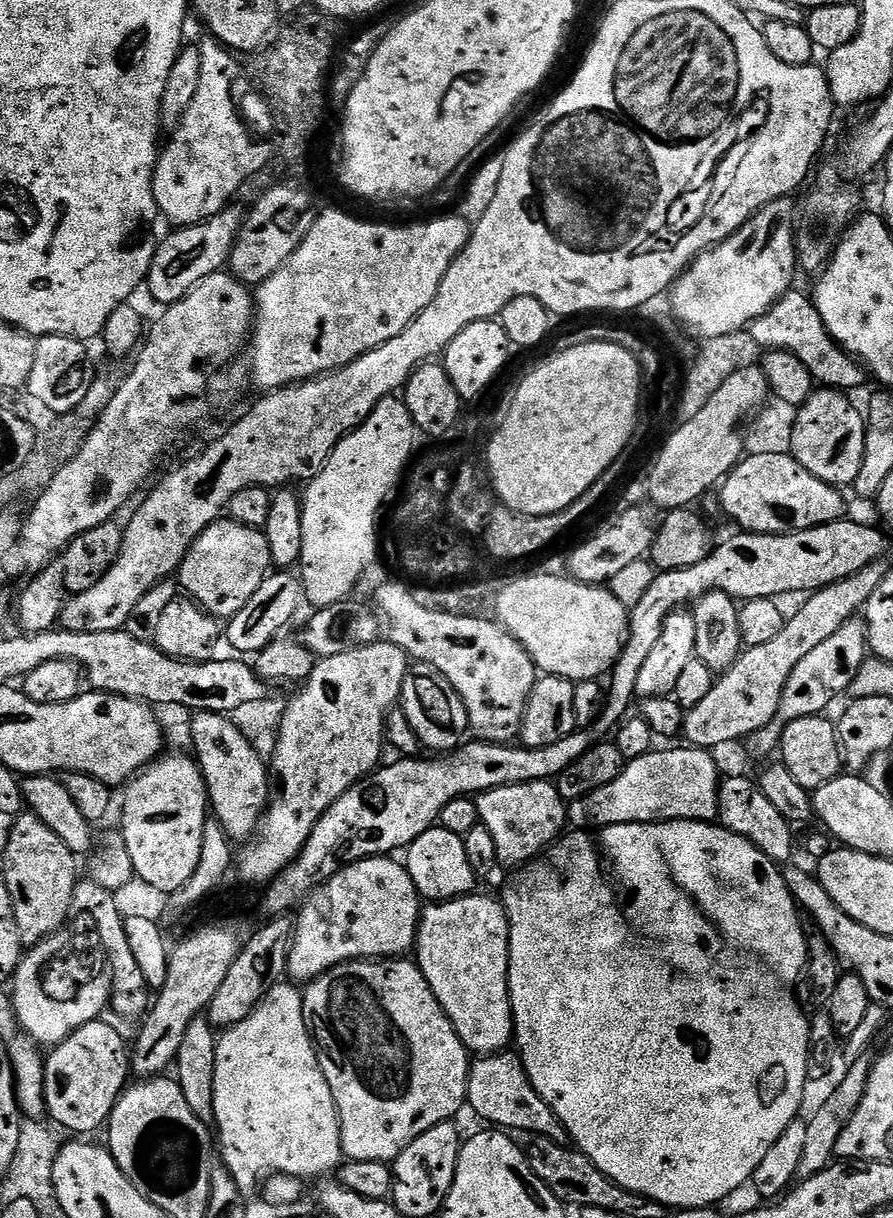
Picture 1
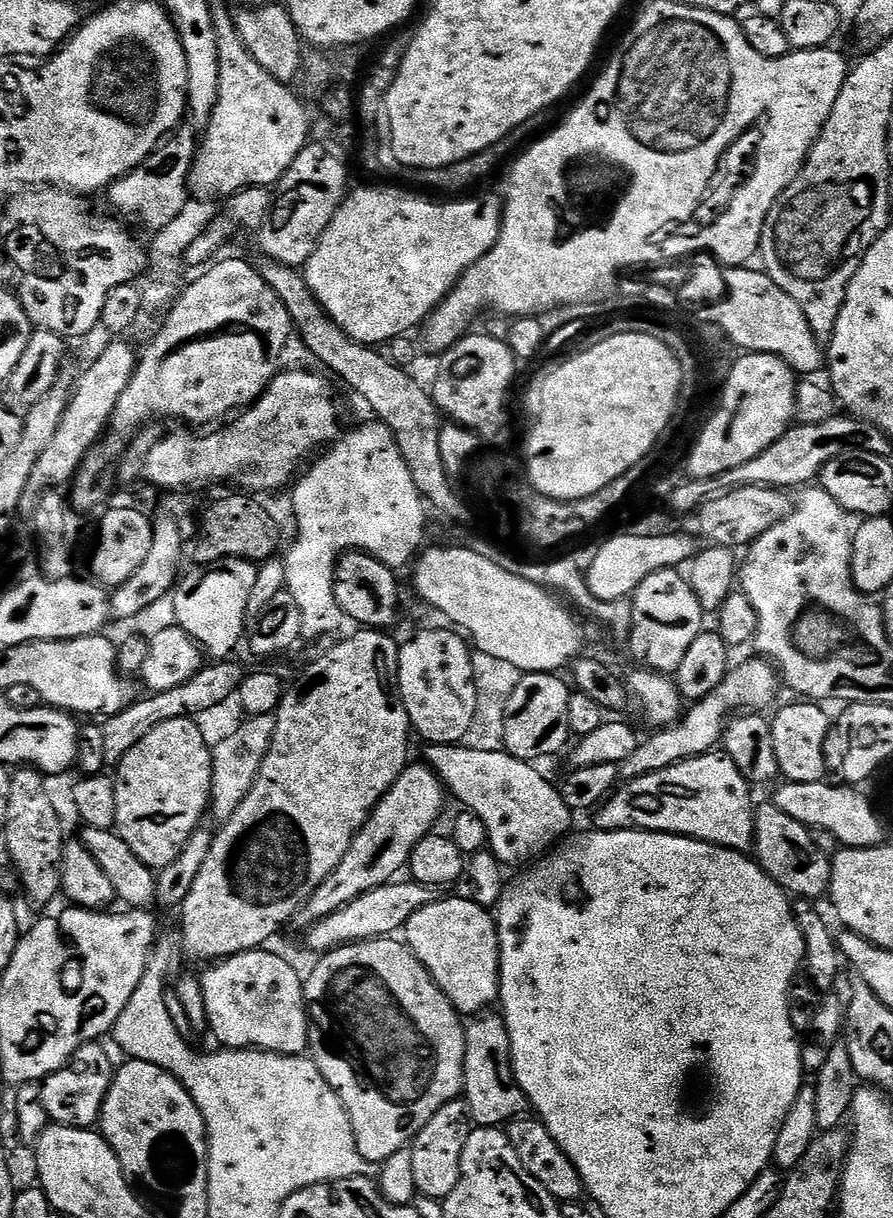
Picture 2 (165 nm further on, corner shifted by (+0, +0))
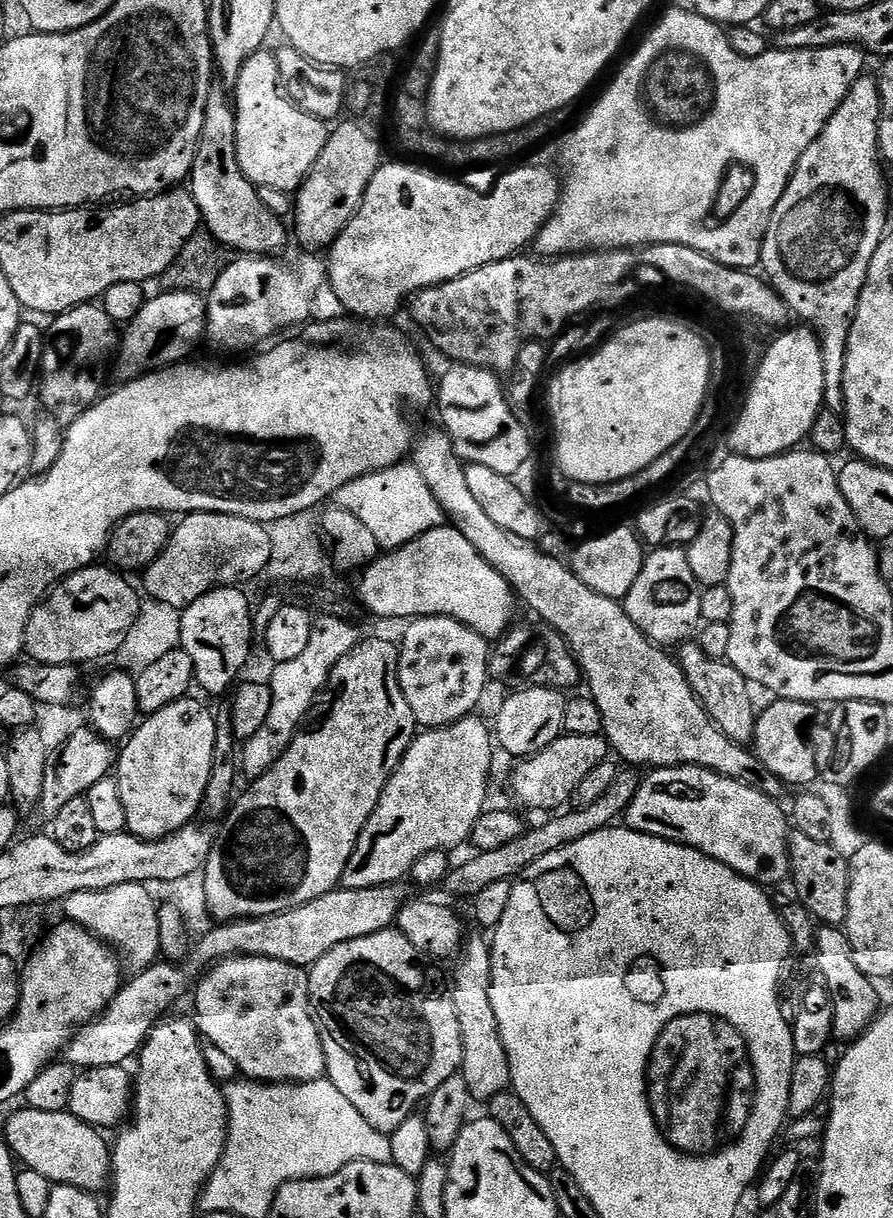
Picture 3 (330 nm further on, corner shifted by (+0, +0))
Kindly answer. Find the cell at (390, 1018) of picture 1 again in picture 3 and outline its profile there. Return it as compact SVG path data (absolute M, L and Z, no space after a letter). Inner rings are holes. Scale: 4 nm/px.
M395 927L384 928L380 932L375 932L369 936L362 938L354 938L350 942L342 942L338 946L334 946L334 950L330 950L322 958L318 958L318 962L313 964L308 972L308 996L312 999L312 1010L316 1013L316 1018L320 1026L320 1037L324 1043L324 1053L326 1054L326 1076L327 1079L334 1082L334 1086L338 1086L338 1090L342 1090L342 1094L346 1094L346 1099L354 1106L354 1110L358 1110L358 1114L362 1114L362 1118L366 1118L366 1122L370 1122L370 1126L374 1126L374 1130L391 1134L396 1128L406 1122L408 1116L413 1115L427 1101L428 1097L434 1094L434 1090L438 1090L438 1086L442 1086L442 1082L446 1082L446 1078L457 1075L461 1071L460 1063L462 1062L462 1030L458 1026L458 1010L452 1001L452 993L449 985L446 983L446 976L443 976L430 961L424 957L425 953L418 946L414 946L414 942L410 942L410 938L406 938L403 932Z

